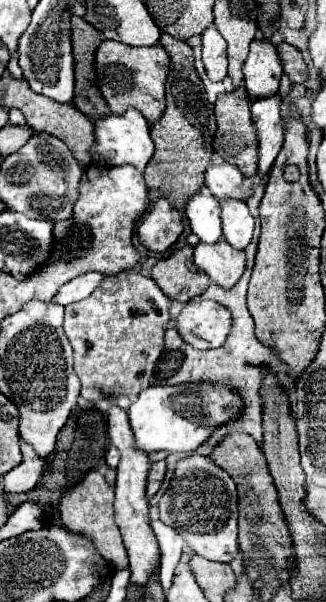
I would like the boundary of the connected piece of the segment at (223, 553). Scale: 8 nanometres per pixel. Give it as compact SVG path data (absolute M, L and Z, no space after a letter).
M190 455L178 461L170 489L160 499L160 521L176 529L194 553L230 563L238 555L238 495L236 485L226 471L216 467L204 455Z

